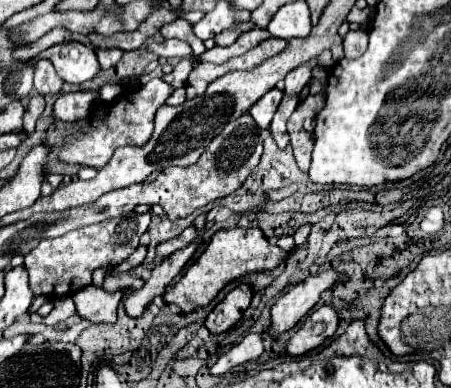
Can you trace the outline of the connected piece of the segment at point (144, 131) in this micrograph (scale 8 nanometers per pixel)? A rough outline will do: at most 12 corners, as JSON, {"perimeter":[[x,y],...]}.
{"perimeter":[[155,76],[99,104],[59,160],[103,168],[119,146],[143,146],[173,94]]}

